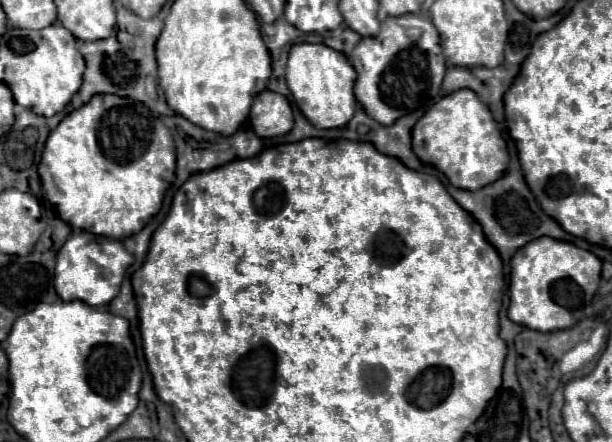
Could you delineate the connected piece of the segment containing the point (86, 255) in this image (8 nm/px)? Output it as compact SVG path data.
M76 231L62 245L56 259L56 293L62 301L82 301L92 307L104 307L118 295L124 273L132 263L134 255L130 255L120 241L86 231Z

